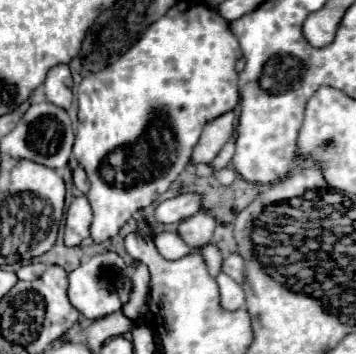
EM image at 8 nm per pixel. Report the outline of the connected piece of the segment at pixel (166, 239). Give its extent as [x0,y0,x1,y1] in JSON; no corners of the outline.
[154,233,194,259]

